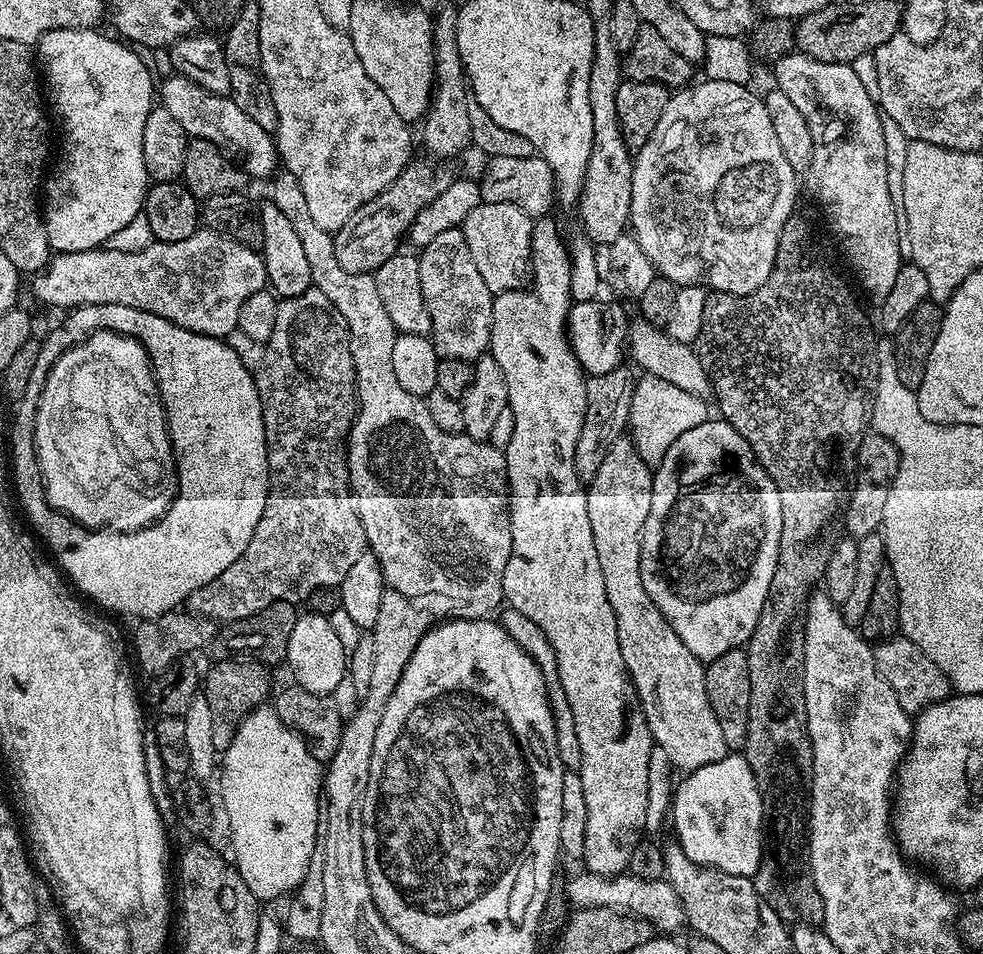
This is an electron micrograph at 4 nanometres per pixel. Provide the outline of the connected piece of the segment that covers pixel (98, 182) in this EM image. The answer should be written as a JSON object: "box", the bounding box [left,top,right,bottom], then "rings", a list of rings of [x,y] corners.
{"box":[38,28,154,254],"rings":[[[59,28],[50,30],[38,41],[38,60],[50,97],[50,108],[60,115],[60,128],[64,131],[60,161],[51,165],[42,184],[46,238],[49,249],[56,254],[107,245],[112,235],[142,211],[150,187],[146,162],[142,158],[142,130],[154,107],[152,72],[144,65],[143,58],[139,56],[141,53],[135,47],[112,36],[103,36],[96,28]]]}

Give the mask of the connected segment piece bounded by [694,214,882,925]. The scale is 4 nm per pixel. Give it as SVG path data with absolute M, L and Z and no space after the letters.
M792 214L784 223L784 229L780 231L780 245L776 251L776 261L772 267L770 278L766 278L766 282L762 282L762 286L758 286L758 290L741 296L729 292L709 291L704 303L700 333L694 341L696 356L708 374L714 400L720 403L719 415L727 420L730 426L734 426L734 430L738 430L738 434L742 434L742 438L756 455L757 462L764 467L766 474L774 482L774 486L778 490L778 498L784 504L784 510L780 513L778 521L780 553L776 556L776 568L773 567L770 572L770 576L776 580L776 588L770 584L766 588L766 592L776 592L776 600L765 599L759 616L752 624L752 637L749 638L746 645L748 665L750 666L750 710L748 713L752 716L752 736L746 734L746 746L742 750L742 755L746 758L752 756L752 760L748 764L754 770L756 781L760 787L760 796L764 799L766 809L764 857L760 860L760 868L756 872L754 883L761 901L770 905L785 922L797 920L806 924L819 925L824 919L824 907L822 906L822 894L818 894L818 886L814 882L814 874L808 857L808 810L812 799L812 743L808 737L806 702L800 704L800 688L796 688L796 668L784 668L784 656L804 656L804 652L788 652L788 640L784 640L784 632L788 632L788 620L792 620L792 616L805 615L809 597L808 585L812 586L812 580L816 580L816 576L826 576L830 558L841 543L842 513L846 507L846 497L850 492L850 481L853 479L854 469L857 467L858 457L862 452L862 445L865 443L864 431L867 433L870 428L872 399L875 398L876 389L882 380L880 364L876 361L876 334L878 335L878 332L874 324L873 328L871 322L868 321L867 314L860 309L860 304L856 301L851 286L836 273L835 266L824 257L824 252L820 249L815 234L812 233L811 222L799 220L795 214Z

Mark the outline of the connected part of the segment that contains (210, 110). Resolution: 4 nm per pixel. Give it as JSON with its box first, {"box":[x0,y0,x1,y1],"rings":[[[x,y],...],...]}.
{"box":[158,74,278,177],"rings":[[[179,74],[171,75],[165,78],[161,88],[159,85],[158,100],[163,108],[174,114],[174,118],[180,123],[182,130],[188,132],[189,137],[209,140],[228,154],[236,152],[235,163],[243,168],[249,177],[268,175],[271,177],[277,171],[278,153],[273,133],[262,130],[258,122],[252,121],[243,110],[238,110],[231,95],[219,96],[190,82],[190,78]]]}

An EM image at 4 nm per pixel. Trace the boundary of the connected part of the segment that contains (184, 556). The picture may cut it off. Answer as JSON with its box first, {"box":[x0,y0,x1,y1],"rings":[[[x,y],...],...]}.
{"box":[10,304,268,621],"rings":[[[112,304],[112,320],[120,320],[120,328],[116,332],[120,336],[129,336],[137,340],[146,350],[148,361],[152,364],[152,374],[156,378],[156,391],[160,393],[160,402],[164,406],[164,418],[168,422],[168,436],[172,440],[172,451],[176,458],[178,487],[176,496],[172,499],[172,505],[155,524],[148,528],[141,528],[138,532],[89,530],[48,503],[44,490],[44,476],[40,472],[40,459],[37,456],[33,460],[10,460],[10,480],[14,485],[15,503],[18,508],[18,503],[20,503],[20,508],[24,511],[29,526],[40,535],[41,541],[39,540],[39,543],[45,549],[48,547],[52,551],[50,553],[51,559],[55,561],[61,573],[67,577],[71,587],[77,593],[85,592],[94,603],[101,604],[102,607],[109,608],[112,612],[121,612],[124,616],[136,616],[137,621],[159,620],[161,616],[179,609],[187,601],[188,596],[194,594],[196,588],[203,588],[211,580],[218,578],[218,574],[222,574],[222,570],[226,570],[226,566],[238,562],[238,558],[244,553],[246,546],[250,546],[250,538],[262,518],[262,510],[266,510],[266,498],[268,497],[268,443],[264,429],[264,415],[262,414],[260,395],[256,389],[253,373],[244,365],[242,358],[238,358],[238,354],[234,354],[234,350],[223,339],[191,332],[166,318],[158,318],[158,314],[150,314],[150,310],[138,310],[134,306]]]}

